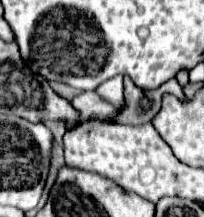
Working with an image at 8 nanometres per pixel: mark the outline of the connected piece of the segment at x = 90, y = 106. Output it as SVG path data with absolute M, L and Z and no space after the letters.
M95 91L89 93L79 93L71 105L77 109L79 113L79 121L89 121L89 119L105 119L111 121L117 115L117 109L107 103L105 99L101 99Z

